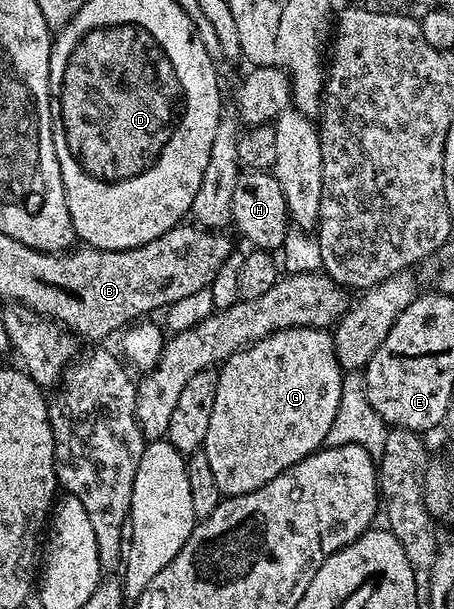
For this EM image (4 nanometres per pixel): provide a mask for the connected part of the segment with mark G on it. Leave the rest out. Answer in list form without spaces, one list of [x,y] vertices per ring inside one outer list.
[[[297,326],[277,330],[246,346],[221,363],[216,380],[216,400],[208,420],[205,451],[216,488],[223,496],[247,494],[280,476],[292,464],[315,453],[325,443],[328,428],[336,420],[344,371],[336,360],[334,335],[321,326]]]

